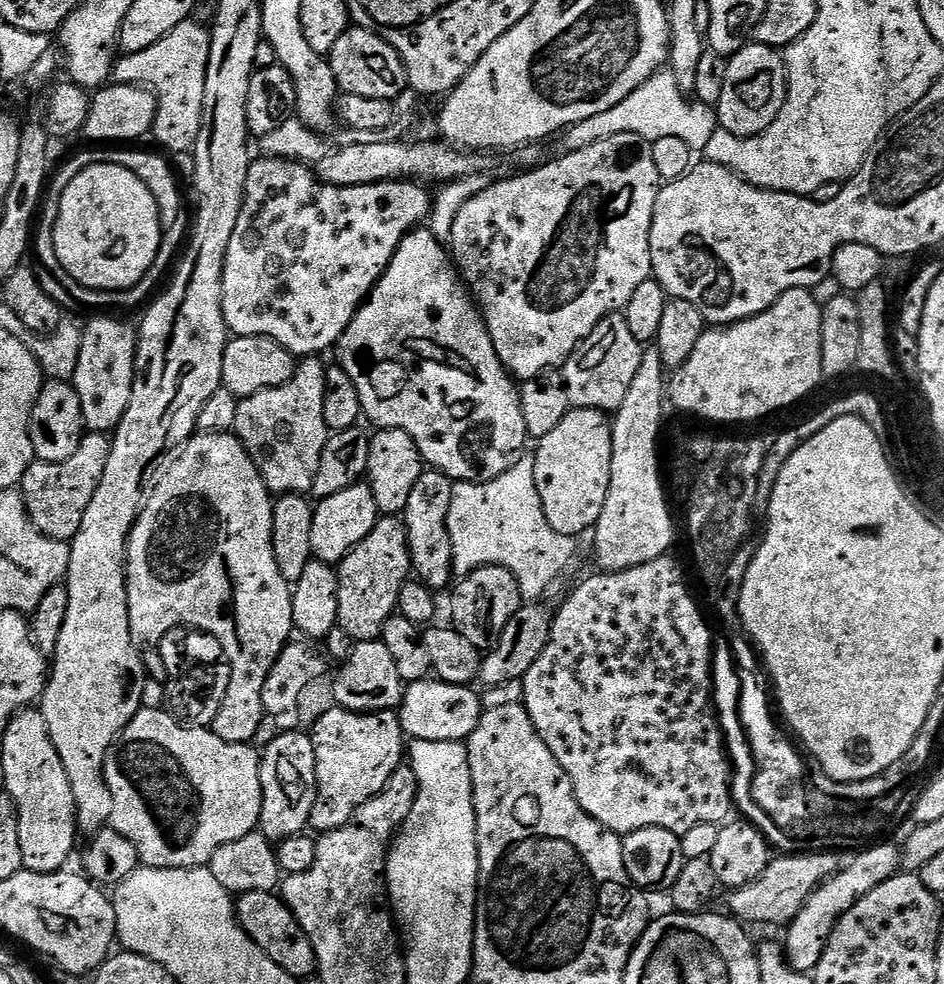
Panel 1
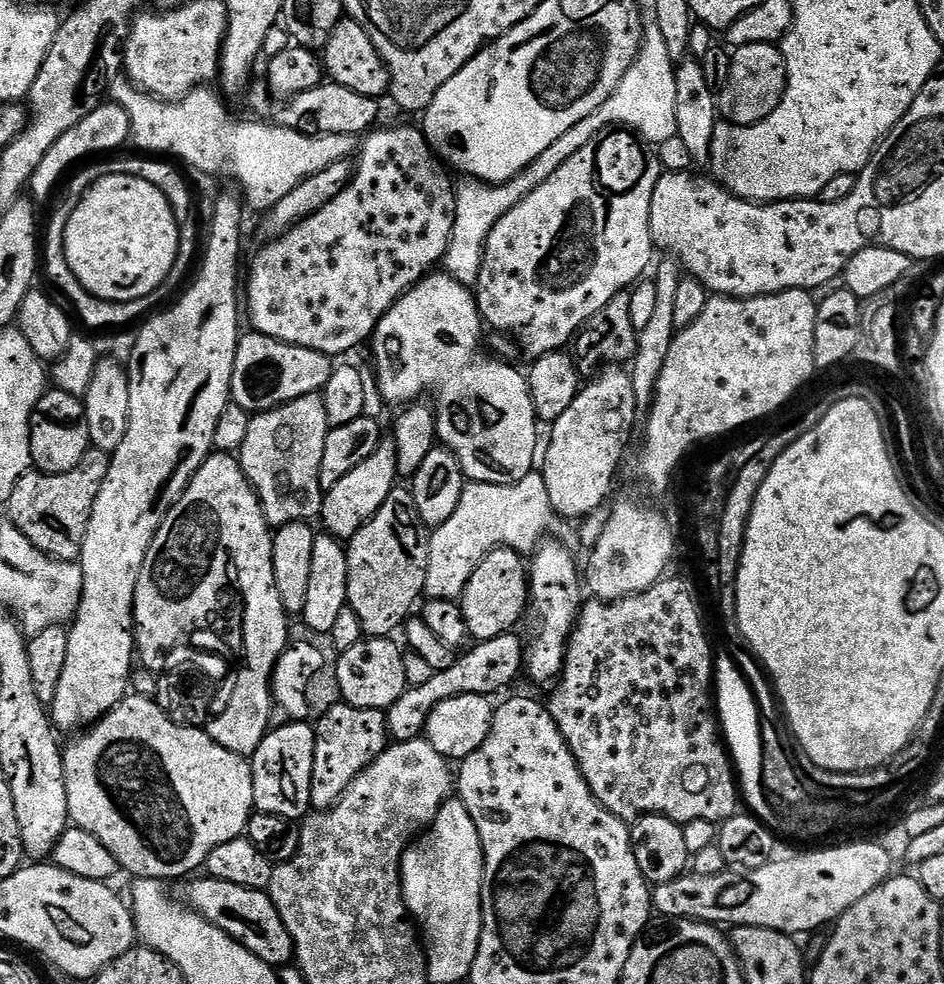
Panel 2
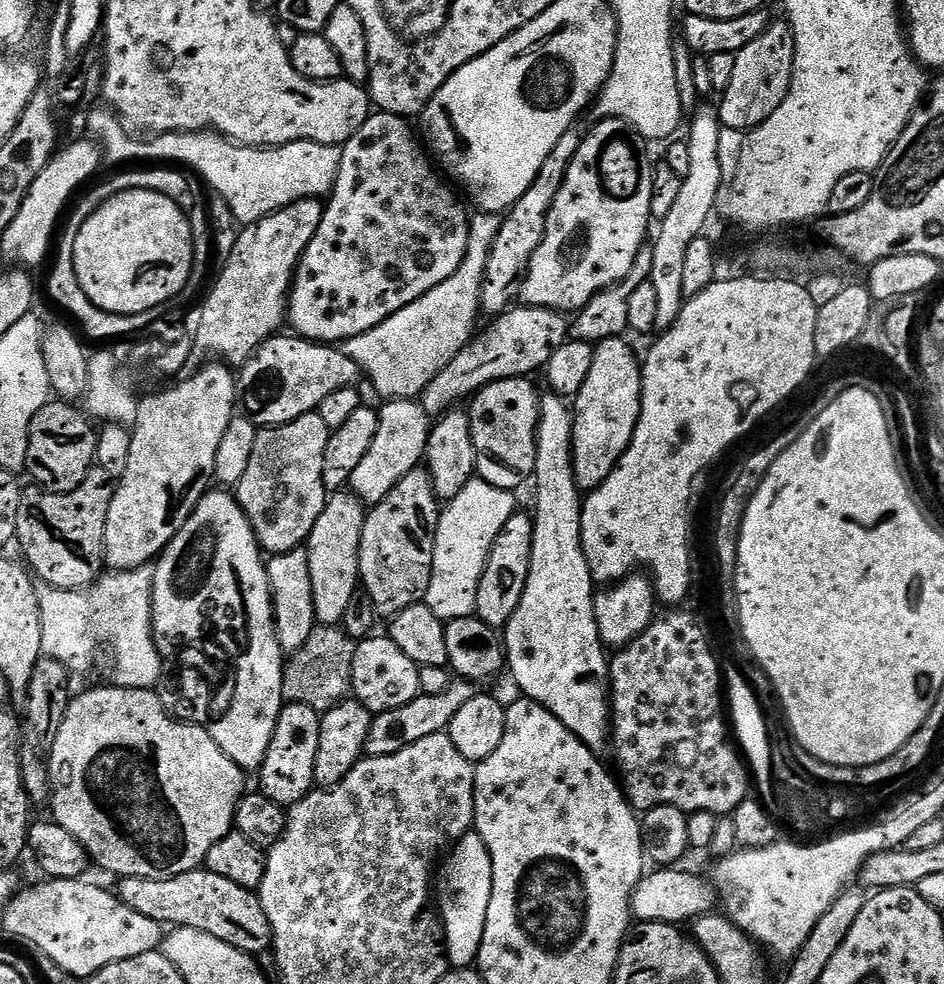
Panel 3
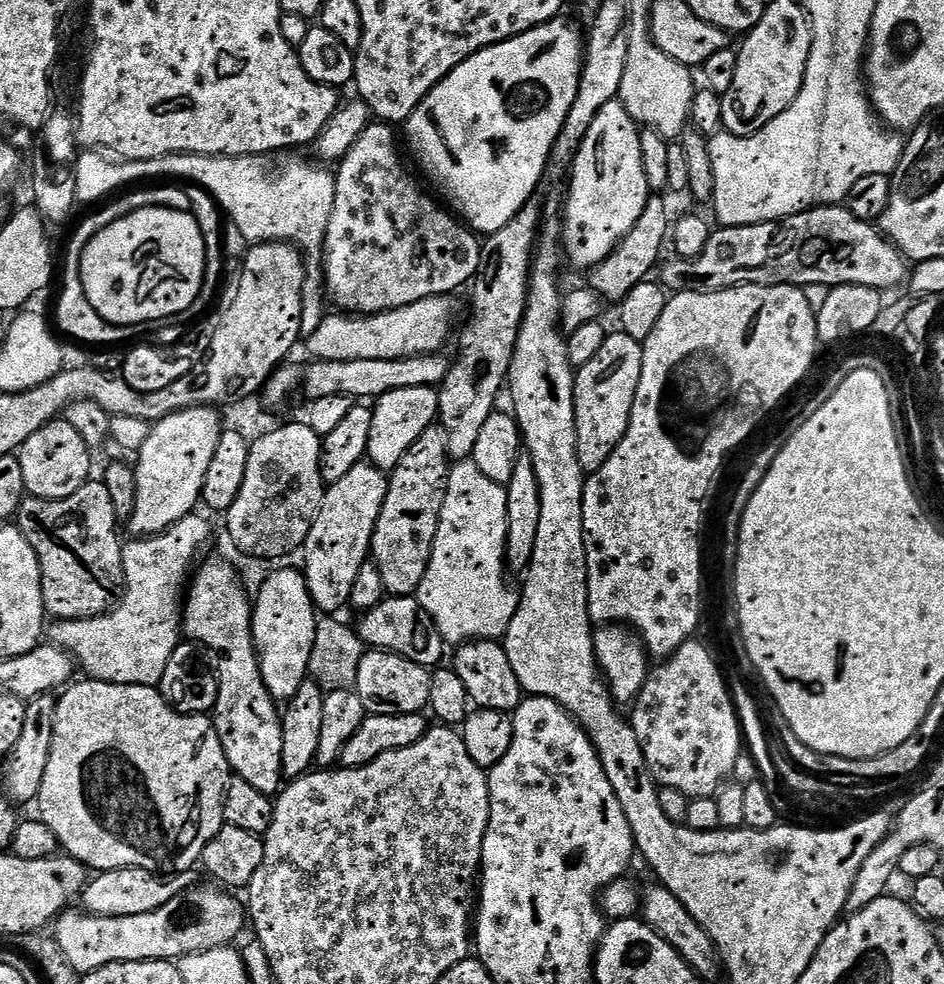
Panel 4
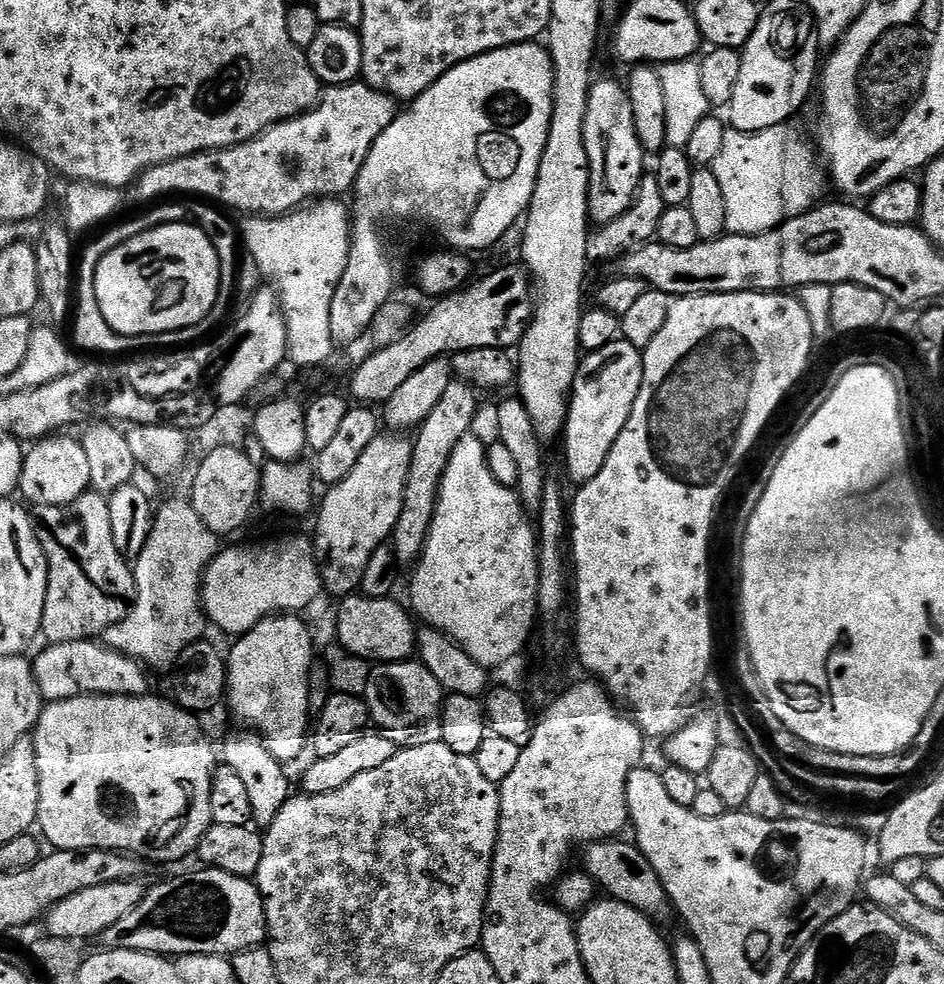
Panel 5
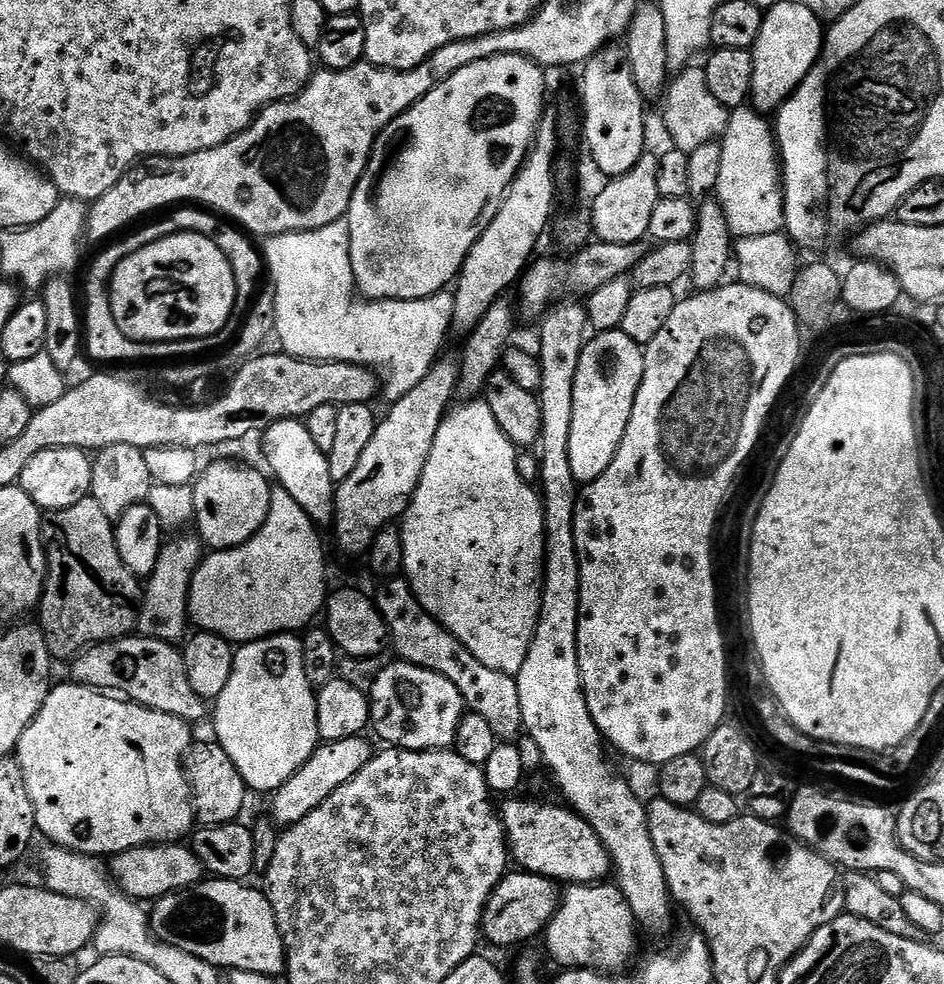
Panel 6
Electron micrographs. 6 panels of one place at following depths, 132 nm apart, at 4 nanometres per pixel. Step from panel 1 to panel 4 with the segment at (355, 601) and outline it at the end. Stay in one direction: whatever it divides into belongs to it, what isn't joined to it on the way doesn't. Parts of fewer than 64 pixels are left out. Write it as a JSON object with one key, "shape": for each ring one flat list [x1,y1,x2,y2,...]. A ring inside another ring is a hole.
{"shape":[[433,426,426,429,422,438,418,438,418,442,414,442,414,446,406,450,406,454,402,454,402,462,398,462,398,466,393,468,388,476,386,502,382,502,382,510,374,526,370,553,371,563,376,564,382,573,382,586,388,596,415,596,422,578,426,578,452,466,453,461,449,457,446,446,446,432,444,428]]}

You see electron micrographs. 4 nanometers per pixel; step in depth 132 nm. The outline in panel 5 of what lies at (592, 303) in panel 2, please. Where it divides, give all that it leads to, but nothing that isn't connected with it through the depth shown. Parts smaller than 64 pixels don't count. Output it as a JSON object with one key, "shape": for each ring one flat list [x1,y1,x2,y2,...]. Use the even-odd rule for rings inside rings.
{"shape":[[597,79,590,90,584,127,586,158,590,162,588,214,597,225,610,222,632,205,640,180,646,174,646,153,634,130,634,110,630,110,628,89,616,80]]}

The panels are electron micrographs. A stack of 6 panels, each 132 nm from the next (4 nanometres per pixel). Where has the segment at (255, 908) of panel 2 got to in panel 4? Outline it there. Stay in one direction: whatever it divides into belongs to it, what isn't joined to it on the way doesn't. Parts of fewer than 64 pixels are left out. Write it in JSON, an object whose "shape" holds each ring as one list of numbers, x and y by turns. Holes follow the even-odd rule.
{"shape":[[123,868,110,870,93,875,85,884,82,893,83,911,91,912,93,916,133,916,158,910,158,906,166,906,170,898,182,894,187,888,197,883,195,871,189,870,172,874,165,878,163,875,142,870,141,868]]}

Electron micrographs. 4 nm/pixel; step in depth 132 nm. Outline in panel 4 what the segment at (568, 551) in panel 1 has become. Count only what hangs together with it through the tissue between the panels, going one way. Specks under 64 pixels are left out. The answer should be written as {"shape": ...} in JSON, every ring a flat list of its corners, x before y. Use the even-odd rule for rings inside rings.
{"shape":[[475,460,453,463,438,534,430,554,426,578,415,597,434,618,445,645,459,646,473,640,499,641,518,610,520,593,508,588,506,577,507,487,482,474]]}

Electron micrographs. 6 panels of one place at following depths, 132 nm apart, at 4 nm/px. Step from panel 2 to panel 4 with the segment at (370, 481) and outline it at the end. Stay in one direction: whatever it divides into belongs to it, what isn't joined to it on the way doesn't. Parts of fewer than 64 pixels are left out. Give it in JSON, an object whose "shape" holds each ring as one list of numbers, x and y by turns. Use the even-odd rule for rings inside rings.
{"shape":[[411,388,394,390,379,397,372,408,370,442,367,459,381,472,391,473,402,462,402,454,422,438,426,429,437,423,440,414,440,394,436,388]]}

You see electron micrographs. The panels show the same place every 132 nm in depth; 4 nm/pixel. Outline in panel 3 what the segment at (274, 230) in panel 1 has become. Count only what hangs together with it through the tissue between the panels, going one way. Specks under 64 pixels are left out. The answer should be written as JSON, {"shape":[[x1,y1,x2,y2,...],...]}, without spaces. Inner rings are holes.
{"shape":[[376,110,364,123,362,130,358,130,358,134,354,134,354,138,350,138,343,144,340,153,340,173,336,175,336,185,332,187,324,204,322,222,318,226,318,232,314,234,314,238,310,238,300,259,300,265,296,267,296,274,292,277,292,290,288,293,286,320,290,328,292,324,291,331,295,335,306,340,314,340,318,344,336,346,358,334,366,334,366,330,374,330,374,326,386,322,386,318,390,318,390,314,402,310,402,306,410,306,410,302,422,298,422,294,426,294,426,290,434,290,434,286,438,286,438,282,446,282,446,278,450,278,450,274,454,274,454,270,458,270,458,266,462,264,468,241,469,213,464,213,464,208,456,201,455,194,440,181,441,173,434,167,433,161,426,155,417,133,415,136,408,124,411,123,403,116]]}

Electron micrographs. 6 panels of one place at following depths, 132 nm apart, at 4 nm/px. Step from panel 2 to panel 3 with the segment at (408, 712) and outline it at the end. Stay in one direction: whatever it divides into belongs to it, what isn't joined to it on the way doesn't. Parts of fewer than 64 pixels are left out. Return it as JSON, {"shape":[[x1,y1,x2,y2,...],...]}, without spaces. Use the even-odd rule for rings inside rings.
{"shape":[[460,678,449,683,447,690,442,694,433,696,421,694,414,698,414,702,406,702,406,706,398,706,398,710,375,713,370,734,364,743,365,753,368,756,398,754,398,750,406,750,406,746,414,746,414,742,422,742,422,738,430,738,434,734,444,732,456,711,477,695,477,685]]}

